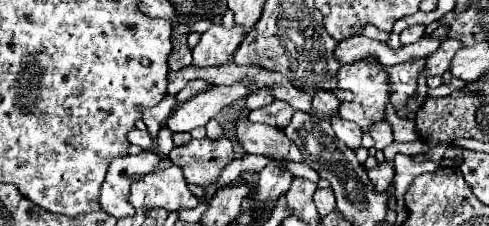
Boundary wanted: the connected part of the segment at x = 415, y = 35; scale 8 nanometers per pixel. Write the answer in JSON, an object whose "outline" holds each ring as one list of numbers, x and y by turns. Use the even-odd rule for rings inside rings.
{"outline":[[411,25,411,27,407,27,407,29,399,35,401,45,407,45,407,43,415,43,415,41,419,41,421,35,423,35,423,31,425,31,423,25]]}

